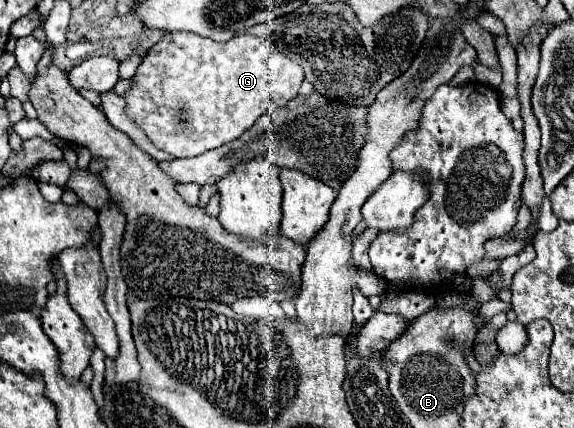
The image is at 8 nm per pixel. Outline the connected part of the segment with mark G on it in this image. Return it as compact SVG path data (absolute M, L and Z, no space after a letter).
M165 33L163 39L155 43L143 57L123 99L127 117L145 131L157 149L173 157L197 157L205 151L235 141L259 117L283 107L299 93L301 81L303 69L277 51L277 47L267 39L243 33L227 43L215 43L199 35Z

